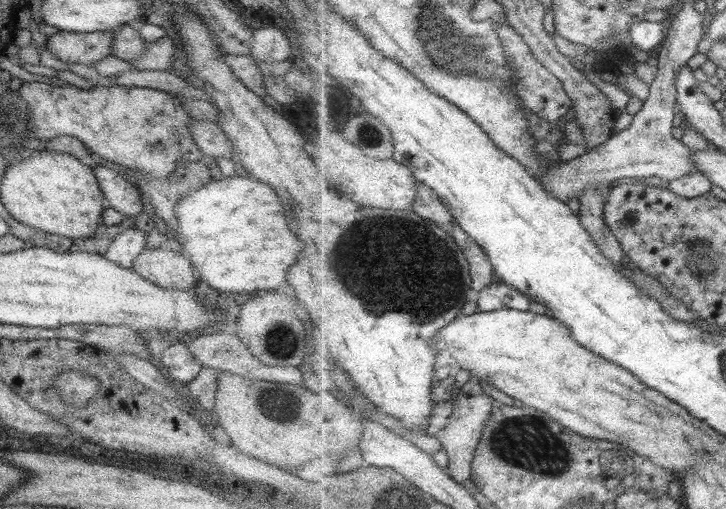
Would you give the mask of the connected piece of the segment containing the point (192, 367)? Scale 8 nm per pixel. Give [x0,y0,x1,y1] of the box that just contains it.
[160,343,203,384]

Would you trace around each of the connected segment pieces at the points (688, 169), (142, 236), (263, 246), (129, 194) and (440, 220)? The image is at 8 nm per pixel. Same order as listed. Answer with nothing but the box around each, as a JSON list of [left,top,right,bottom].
[[538,1,706,202],[105,227,147,268],[175,176,304,292],[93,166,142,217],[413,179,458,232]]

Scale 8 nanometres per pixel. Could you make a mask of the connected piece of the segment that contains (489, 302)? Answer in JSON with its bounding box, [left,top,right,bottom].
[477,281,532,312]

